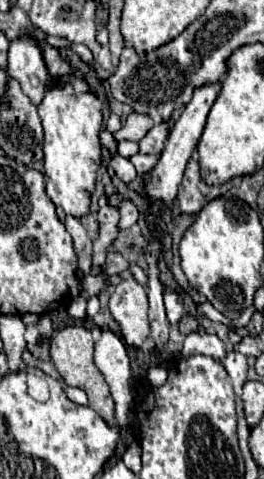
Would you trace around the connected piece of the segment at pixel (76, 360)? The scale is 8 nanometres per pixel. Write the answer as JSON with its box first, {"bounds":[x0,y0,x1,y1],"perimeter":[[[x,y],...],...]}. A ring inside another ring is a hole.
{"bounds":[51,325,115,425],"perimeter":[[[71,325],[71,327],[59,329],[51,337],[51,361],[55,363],[59,375],[65,379],[65,385],[83,389],[87,393],[87,397],[89,397],[89,407],[99,417],[103,417],[109,425],[115,425],[113,399],[111,399],[111,393],[109,393],[109,385],[107,385],[103,373],[93,363],[93,337],[91,337],[91,333],[81,325]]]}

